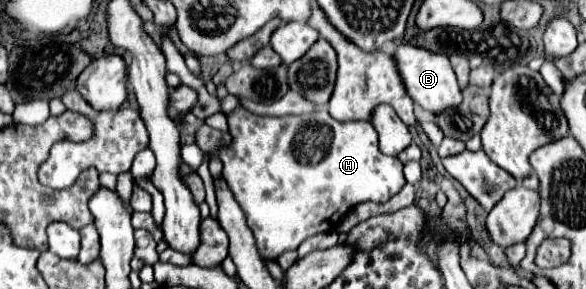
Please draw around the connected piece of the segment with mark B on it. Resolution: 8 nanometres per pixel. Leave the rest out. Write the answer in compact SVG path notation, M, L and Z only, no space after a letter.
M402 43L394 51L394 59L398 63L400 77L402 77L404 85L406 85L408 95L414 99L414 103L418 103L428 113L440 115L442 111L456 109L462 103L462 93L460 93L460 87L456 83L456 75L452 71L452 65L450 65L446 55L432 53L428 49Z

